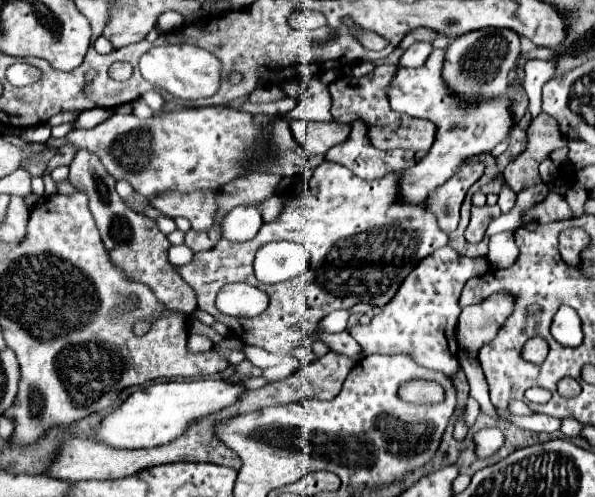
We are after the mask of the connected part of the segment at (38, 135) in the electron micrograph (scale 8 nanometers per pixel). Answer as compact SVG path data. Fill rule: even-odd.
M47 123L43 125L37 125L37 127L27 127L21 131L21 139L25 143L45 143L49 139L49 133L51 133L51 127Z

